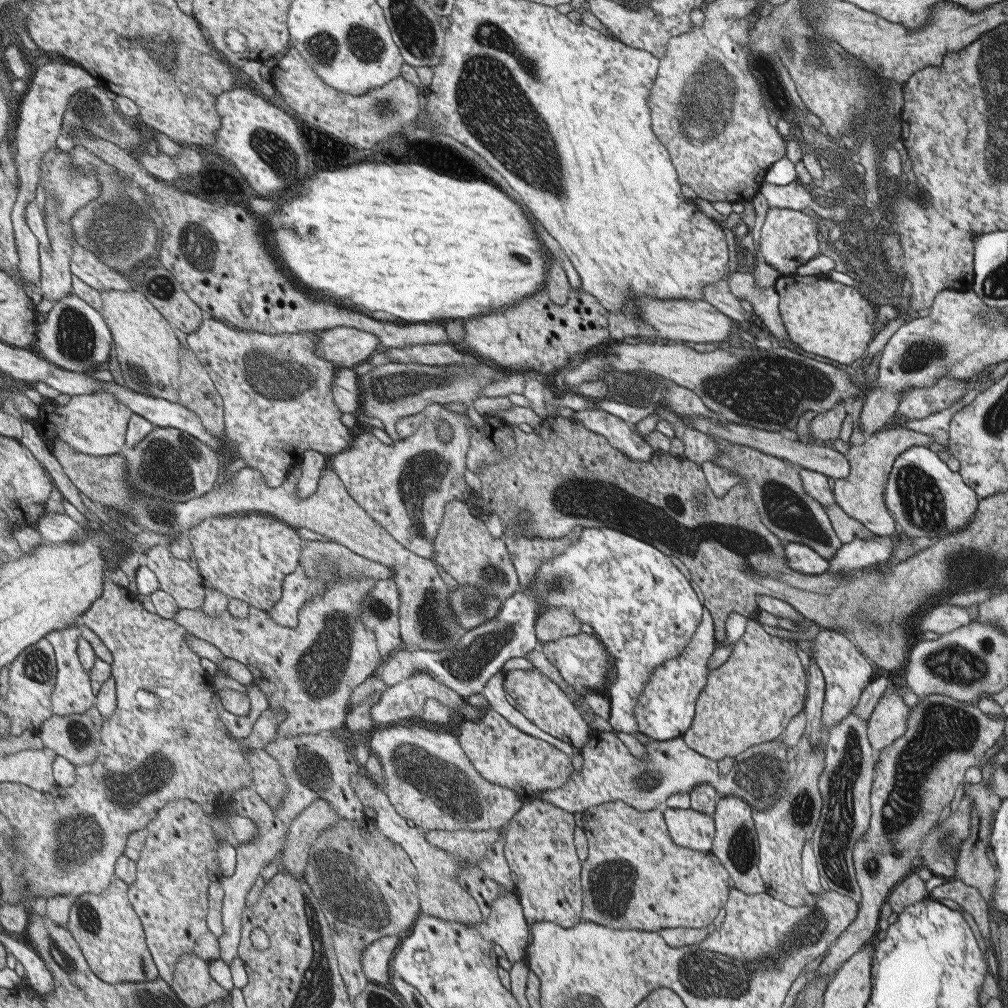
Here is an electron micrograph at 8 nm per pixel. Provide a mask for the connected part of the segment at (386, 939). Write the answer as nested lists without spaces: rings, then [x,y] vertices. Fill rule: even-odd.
[[[399,935],[382,936],[378,940],[371,942],[362,953],[361,966],[364,975],[369,982],[376,984],[390,983],[388,971],[390,958],[396,950],[400,940]]]

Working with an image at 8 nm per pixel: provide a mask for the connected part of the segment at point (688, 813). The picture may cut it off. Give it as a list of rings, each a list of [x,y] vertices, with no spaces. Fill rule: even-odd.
[[[663,808],[671,838],[684,848],[711,852],[717,826],[713,815],[690,809]]]

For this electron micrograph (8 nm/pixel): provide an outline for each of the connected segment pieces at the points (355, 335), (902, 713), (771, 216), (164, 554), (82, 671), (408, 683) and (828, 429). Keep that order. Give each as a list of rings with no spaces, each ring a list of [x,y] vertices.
[[[339,326],[321,332],[319,353],[322,358],[335,362],[341,368],[354,369],[358,364],[370,360],[378,343],[379,338],[375,334],[350,326]]]
[[[890,686],[867,721],[867,737],[877,753],[907,731],[910,713],[911,708],[903,701],[902,691]]]
[[[769,208],[761,230],[760,250],[764,260],[782,275],[792,275],[797,268],[818,255],[817,224],[802,211],[789,208]]]
[[[158,545],[146,551],[146,565],[156,571],[162,590],[175,596],[182,609],[205,608],[208,591],[199,569],[174,556],[166,546]]]
[[[78,624],[75,627],[51,633],[47,637],[55,646],[59,662],[59,677],[54,691],[54,710],[55,714],[60,717],[86,713],[97,706],[98,697],[94,690],[91,673],[84,666],[80,656],[79,648],[82,636],[83,631],[80,628],[80,624]]]
[[[415,672],[413,676],[409,676],[406,680],[387,687],[387,690],[381,695],[379,702],[371,708],[372,720],[375,722],[376,727],[380,727],[389,726],[389,724],[394,724],[394,722],[400,722],[400,720],[417,718],[423,713],[425,702],[429,698],[433,698],[446,706],[451,706],[453,710],[457,710],[459,715],[464,712],[464,707],[467,703],[467,700],[457,692],[444,686],[427,672]]]
[[[839,402],[832,410],[828,412],[820,412],[810,424],[810,438],[806,440],[800,440],[802,442],[808,442],[808,444],[822,444],[826,440],[836,440],[840,436],[840,428],[842,428],[842,422],[847,415],[846,402]]]

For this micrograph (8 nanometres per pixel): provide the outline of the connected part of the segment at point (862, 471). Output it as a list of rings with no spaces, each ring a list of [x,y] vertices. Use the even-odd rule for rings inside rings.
[[[903,423],[887,426],[866,436],[862,445],[849,447],[847,458],[850,460],[851,472],[846,478],[835,479],[835,504],[874,535],[889,537],[898,532],[896,520],[884,504],[884,491],[896,457],[912,446],[935,447],[935,440],[929,434],[905,428]]]

